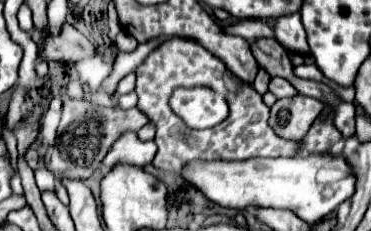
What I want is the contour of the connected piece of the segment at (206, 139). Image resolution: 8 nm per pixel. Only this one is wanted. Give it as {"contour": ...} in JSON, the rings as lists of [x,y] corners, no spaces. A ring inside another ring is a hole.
{"contour":[[[173,38],[165,44],[161,44],[153,54],[149,54],[143,64],[135,70],[137,84],[135,92],[139,96],[137,108],[147,114],[147,118],[157,126],[157,154],[153,158],[153,166],[157,170],[165,172],[179,172],[183,170],[191,160],[249,160],[255,156],[297,156],[297,154],[323,154],[331,150],[331,146],[339,140],[343,140],[343,134],[335,128],[333,116],[335,108],[325,104],[327,112],[321,112],[307,130],[307,136],[303,140],[283,140],[269,128],[269,108],[263,104],[261,94],[231,76],[227,72],[223,60],[219,60],[215,54],[207,52],[201,44],[193,40]],[[205,86],[213,92],[221,94],[227,100],[229,116],[213,128],[205,130],[193,130],[189,128],[169,106],[171,92],[175,88],[195,88]]]}

